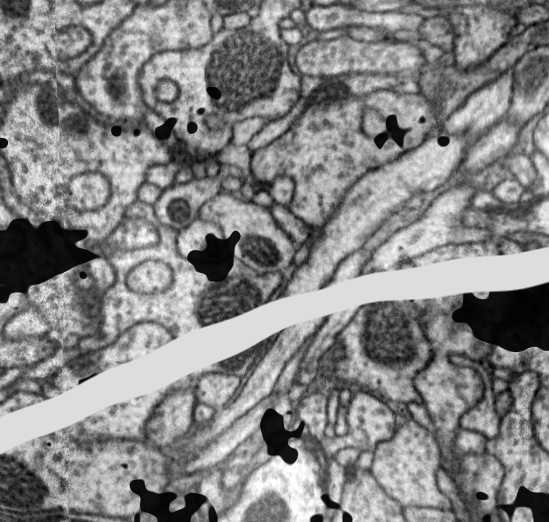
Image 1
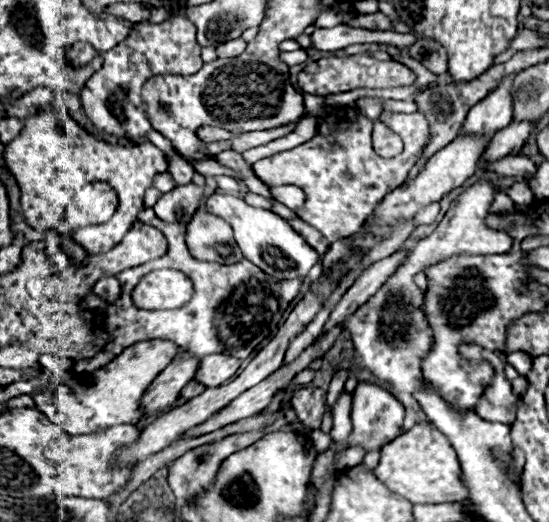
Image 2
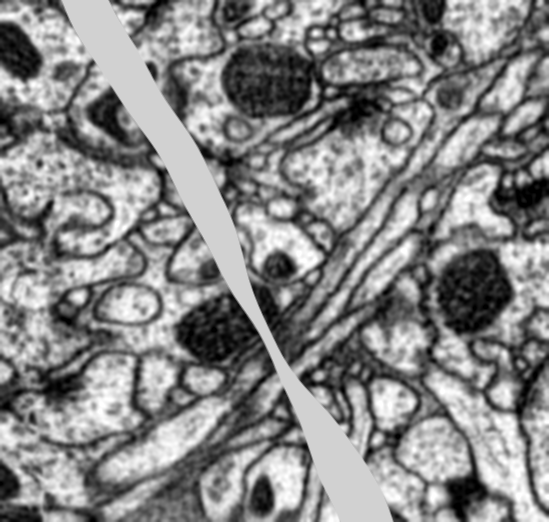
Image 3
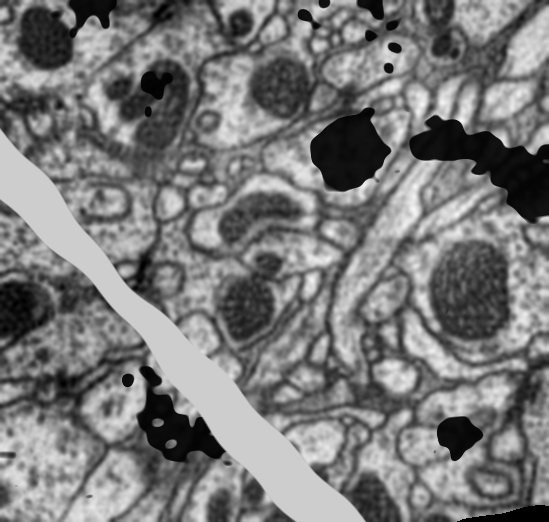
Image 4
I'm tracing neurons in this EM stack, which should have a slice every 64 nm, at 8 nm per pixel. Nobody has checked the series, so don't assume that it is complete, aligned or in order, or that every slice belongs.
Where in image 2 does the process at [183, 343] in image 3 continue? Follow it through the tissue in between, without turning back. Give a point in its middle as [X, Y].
[236, 311]

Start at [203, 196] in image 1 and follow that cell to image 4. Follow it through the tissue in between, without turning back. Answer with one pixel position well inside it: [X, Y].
[170, 203]

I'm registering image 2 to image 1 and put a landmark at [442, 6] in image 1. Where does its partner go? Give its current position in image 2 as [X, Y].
[436, 27]

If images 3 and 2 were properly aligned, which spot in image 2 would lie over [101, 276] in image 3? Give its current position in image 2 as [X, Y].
[129, 263]

